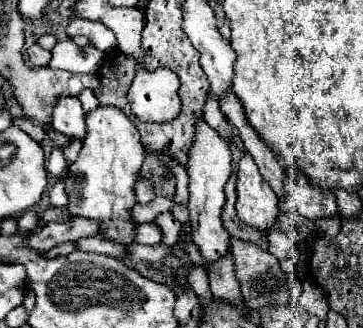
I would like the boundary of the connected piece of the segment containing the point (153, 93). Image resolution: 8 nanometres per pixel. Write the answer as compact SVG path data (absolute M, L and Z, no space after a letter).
M139 69L127 99L131 103L131 111L141 121L161 123L163 119L173 119L179 115L181 101L177 95L179 79L169 69L155 69L153 73Z

